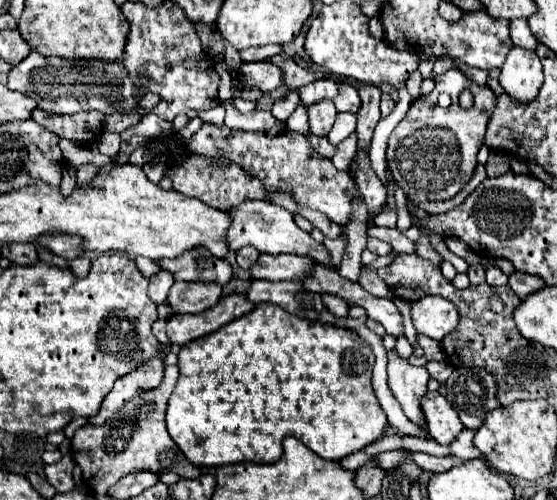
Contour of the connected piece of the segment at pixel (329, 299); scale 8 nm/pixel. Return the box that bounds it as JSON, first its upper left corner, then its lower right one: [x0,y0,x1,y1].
[322,294,350,316]

